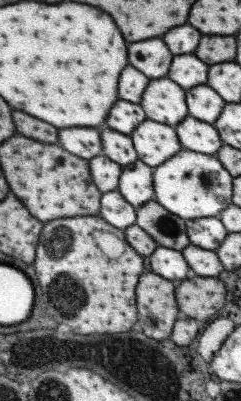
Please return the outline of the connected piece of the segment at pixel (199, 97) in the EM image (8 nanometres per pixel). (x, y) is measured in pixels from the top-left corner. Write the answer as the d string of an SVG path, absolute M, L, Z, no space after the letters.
M209 86L189 88L185 92L185 102L187 102L189 116L193 116L201 122L207 122L207 124L215 122L221 108L225 106L225 101L216 92L213 92Z

